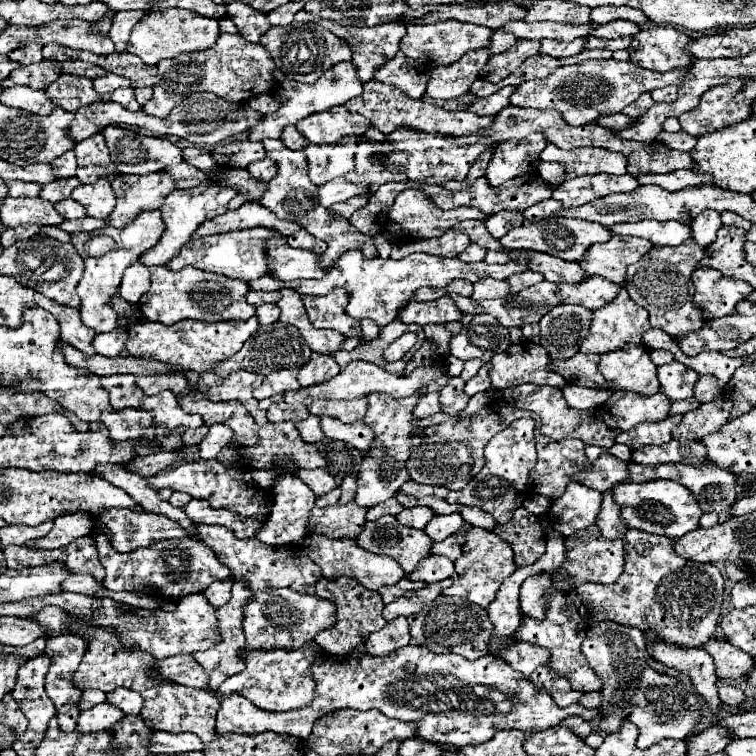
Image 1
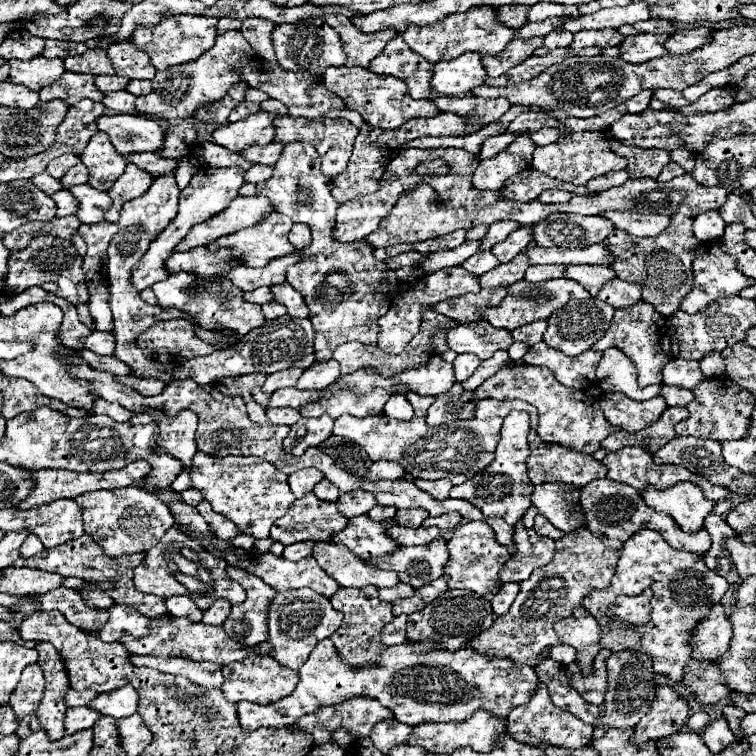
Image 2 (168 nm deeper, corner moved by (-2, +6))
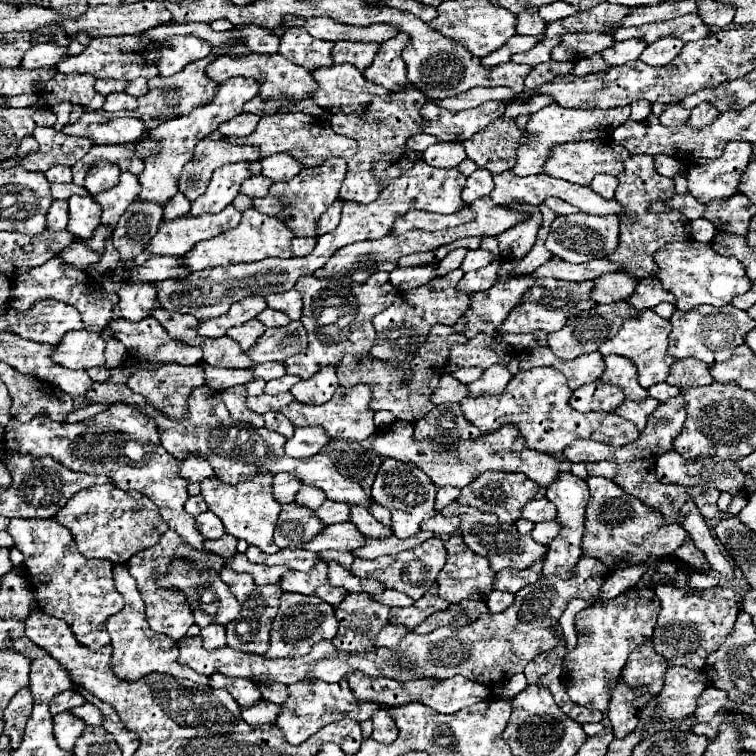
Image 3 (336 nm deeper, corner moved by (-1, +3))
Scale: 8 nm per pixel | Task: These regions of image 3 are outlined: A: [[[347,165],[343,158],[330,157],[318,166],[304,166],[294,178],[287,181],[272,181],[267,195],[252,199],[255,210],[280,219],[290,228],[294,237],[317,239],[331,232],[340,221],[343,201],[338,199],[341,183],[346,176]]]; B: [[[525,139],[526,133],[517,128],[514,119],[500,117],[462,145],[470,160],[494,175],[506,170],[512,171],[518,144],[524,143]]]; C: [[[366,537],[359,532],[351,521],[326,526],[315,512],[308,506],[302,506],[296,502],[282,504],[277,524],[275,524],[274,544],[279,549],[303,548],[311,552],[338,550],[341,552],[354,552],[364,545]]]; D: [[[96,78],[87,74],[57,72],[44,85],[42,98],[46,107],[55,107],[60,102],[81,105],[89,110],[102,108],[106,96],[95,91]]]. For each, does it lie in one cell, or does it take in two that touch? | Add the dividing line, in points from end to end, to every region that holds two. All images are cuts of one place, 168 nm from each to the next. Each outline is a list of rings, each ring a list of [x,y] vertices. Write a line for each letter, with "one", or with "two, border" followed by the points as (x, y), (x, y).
A: two, border (337, 198), (317, 224), (317, 230), (320, 234)
B: one
C: two, border (325, 524), (318, 534), (308, 540), (303, 547)
D: one

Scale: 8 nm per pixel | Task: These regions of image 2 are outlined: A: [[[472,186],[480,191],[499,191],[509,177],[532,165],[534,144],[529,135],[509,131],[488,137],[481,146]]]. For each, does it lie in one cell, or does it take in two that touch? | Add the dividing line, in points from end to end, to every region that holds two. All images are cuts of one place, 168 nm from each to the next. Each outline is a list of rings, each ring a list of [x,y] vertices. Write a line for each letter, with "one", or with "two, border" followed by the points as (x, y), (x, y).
A: two, border (515, 134), (513, 141), (501, 151), (494, 156), (479, 160)

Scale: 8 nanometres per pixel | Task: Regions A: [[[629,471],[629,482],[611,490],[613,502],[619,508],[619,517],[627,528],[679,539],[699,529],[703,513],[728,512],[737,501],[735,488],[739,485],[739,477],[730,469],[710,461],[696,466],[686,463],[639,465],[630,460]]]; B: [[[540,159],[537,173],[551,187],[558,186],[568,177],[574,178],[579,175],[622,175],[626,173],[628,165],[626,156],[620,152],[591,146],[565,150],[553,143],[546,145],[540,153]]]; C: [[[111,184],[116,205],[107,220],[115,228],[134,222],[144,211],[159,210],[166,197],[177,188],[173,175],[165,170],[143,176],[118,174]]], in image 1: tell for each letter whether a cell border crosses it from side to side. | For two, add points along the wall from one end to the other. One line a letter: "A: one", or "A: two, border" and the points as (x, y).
A: two, border (629, 482), (644, 482), (658, 478), (679, 482), (697, 500), (697, 504), (703, 512)
B: two, border (541, 161), (561, 162), (565, 166), (568, 176)
C: one

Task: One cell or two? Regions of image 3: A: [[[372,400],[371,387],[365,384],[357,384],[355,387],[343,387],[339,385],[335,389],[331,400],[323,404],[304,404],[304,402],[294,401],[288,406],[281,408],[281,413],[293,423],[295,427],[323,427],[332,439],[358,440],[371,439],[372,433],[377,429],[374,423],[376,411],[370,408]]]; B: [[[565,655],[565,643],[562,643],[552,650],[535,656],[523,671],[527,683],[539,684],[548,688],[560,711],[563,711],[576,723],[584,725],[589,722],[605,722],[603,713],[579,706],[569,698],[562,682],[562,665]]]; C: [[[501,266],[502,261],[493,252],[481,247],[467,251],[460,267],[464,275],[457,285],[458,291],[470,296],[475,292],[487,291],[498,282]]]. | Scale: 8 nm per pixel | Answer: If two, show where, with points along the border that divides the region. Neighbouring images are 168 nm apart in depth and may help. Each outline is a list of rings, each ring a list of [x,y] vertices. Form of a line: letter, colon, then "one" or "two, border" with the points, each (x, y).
A: one
B: one
C: two, border (496, 257), (486, 265), (464, 273)

